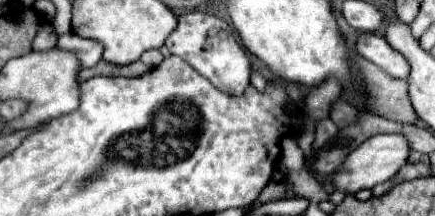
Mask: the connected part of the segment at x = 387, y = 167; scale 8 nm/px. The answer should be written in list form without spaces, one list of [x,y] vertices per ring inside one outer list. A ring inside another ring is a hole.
[[[373,135],[345,157],[345,161],[333,173],[331,185],[335,191],[345,191],[349,195],[355,195],[361,189],[371,189],[373,185],[393,177],[399,171],[399,167],[407,163],[407,155],[409,155],[409,143],[403,135]]]

